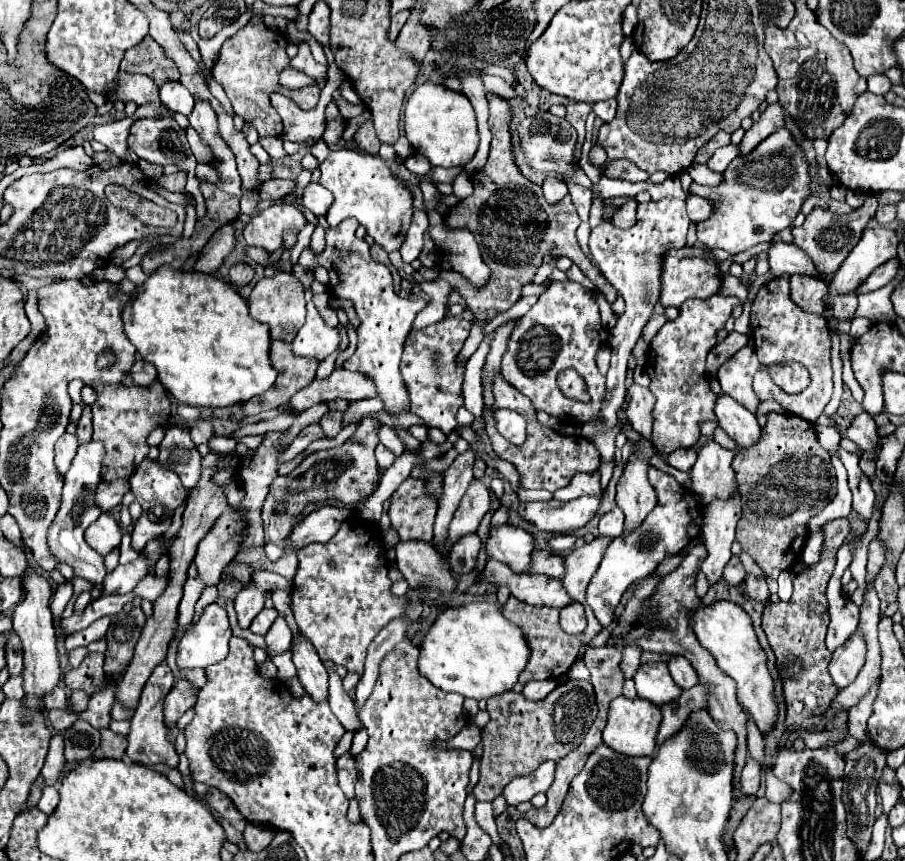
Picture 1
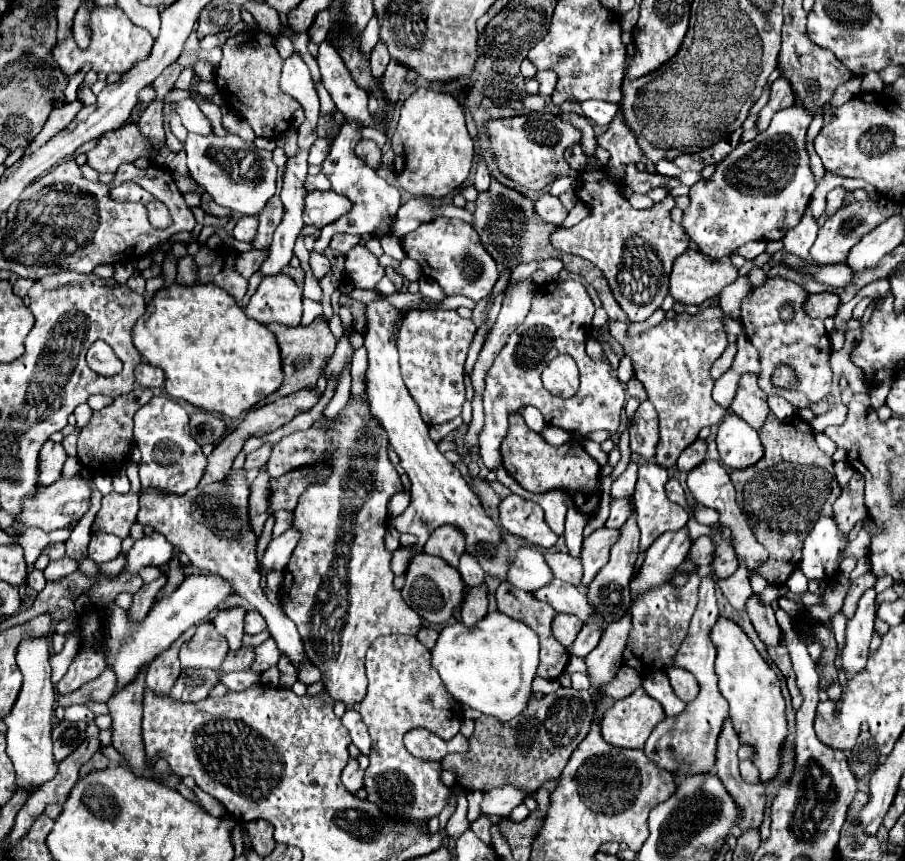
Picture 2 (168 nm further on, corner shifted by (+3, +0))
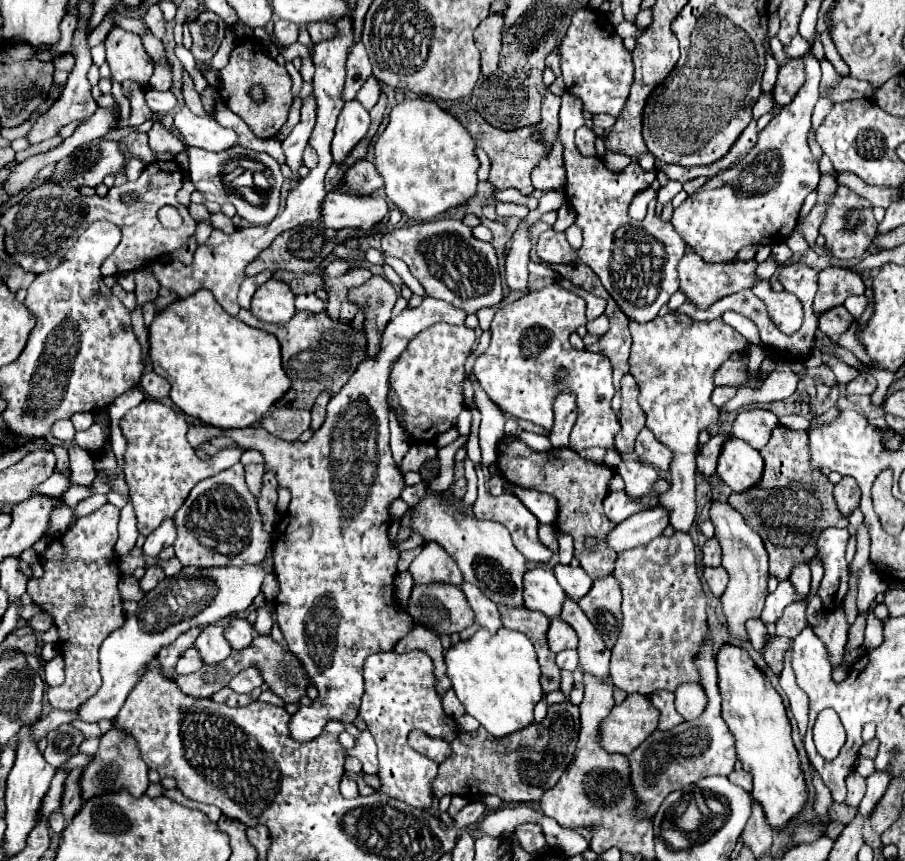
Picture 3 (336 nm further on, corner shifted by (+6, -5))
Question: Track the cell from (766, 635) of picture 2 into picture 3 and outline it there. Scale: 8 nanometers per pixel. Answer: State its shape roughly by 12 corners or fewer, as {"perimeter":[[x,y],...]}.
{"perimeter":[[770,638],[764,660],[780,676],[788,642]]}

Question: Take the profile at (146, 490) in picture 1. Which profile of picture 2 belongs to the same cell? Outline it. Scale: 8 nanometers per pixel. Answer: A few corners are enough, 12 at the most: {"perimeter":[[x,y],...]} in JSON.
{"perimeter":[[249,485],[141,487],[137,521],[227,579],[299,671],[303,637],[261,587]]}

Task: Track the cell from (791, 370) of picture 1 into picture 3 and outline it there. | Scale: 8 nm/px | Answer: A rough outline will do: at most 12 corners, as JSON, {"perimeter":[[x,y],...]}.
{"perimeter":[[742,410],[732,436],[762,450],[778,418],[770,410]]}

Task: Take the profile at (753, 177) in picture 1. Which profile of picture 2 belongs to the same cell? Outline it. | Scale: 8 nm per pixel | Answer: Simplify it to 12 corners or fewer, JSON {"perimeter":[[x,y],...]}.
{"perimeter":[[803,107],[691,187],[683,229],[721,259],[783,239],[815,189]]}

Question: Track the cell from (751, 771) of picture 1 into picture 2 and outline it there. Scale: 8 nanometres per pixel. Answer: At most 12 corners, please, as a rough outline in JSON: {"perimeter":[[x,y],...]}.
{"perimeter":[[741,761],[741,777],[759,783],[759,771],[751,761]]}

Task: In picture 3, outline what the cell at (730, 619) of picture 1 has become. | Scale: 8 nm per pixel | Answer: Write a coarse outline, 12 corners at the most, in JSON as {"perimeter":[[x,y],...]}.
{"perimeter":[[744,648],[716,664],[722,718],[782,830],[808,798],[784,702]]}

